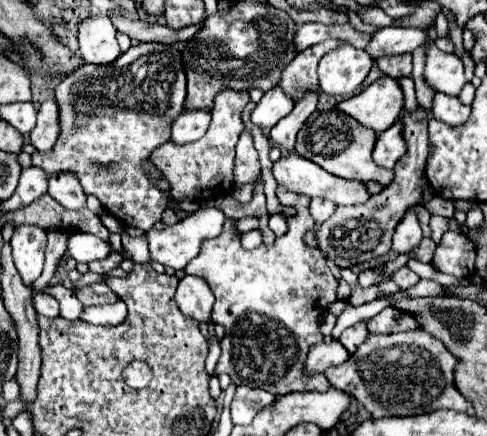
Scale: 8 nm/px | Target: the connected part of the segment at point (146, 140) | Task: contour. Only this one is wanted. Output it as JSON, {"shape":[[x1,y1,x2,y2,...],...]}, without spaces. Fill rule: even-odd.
{"shape":[[145,42,139,46,131,46,119,56,119,62,111,66,83,64,83,68,75,70,71,78,63,78,55,90,55,100,61,112,61,136,51,152,35,152,31,156,33,164,43,168,47,174,57,174,63,170,73,172,79,178,83,190,97,196,101,206,109,214,119,218,123,226,137,226,145,232,161,220,161,214,167,208,167,198,157,186,149,182,147,174,143,174,141,162,147,160,157,146,171,138,171,122,183,112,187,94,181,52,167,52,169,58,173,58,171,62,165,60,167,56,161,56,159,44]]}

